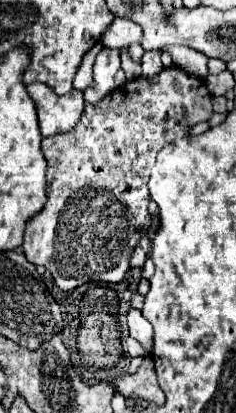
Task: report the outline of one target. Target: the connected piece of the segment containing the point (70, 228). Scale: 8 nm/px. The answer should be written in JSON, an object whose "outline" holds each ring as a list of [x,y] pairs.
{"outline":[[[170,65],[154,77],[136,77],[120,85],[102,103],[86,103],[76,127],[68,133],[42,139],[44,159],[48,161],[48,203],[28,221],[24,233],[24,255],[32,265],[48,269],[62,291],[72,291],[88,281],[120,283],[130,269],[130,255],[136,243],[148,233],[148,177],[150,167],[162,147],[178,137],[184,137],[192,125],[212,117],[212,95],[204,79],[192,77],[182,67]]]}

